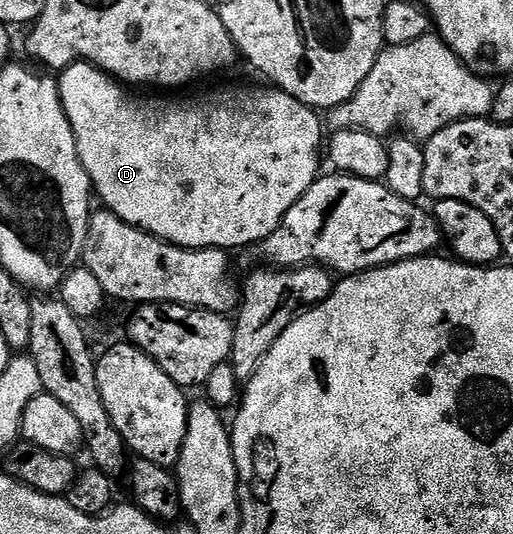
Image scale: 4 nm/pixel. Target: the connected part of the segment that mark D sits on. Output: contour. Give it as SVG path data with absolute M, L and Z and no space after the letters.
M76 63L70 65L65 70L62 70L58 74L57 84L59 86L59 100L63 103L63 110L65 115L69 119L69 123L73 127L73 135L75 136L75 142L77 143L77 151L79 152L79 158L81 163L85 167L85 171L89 175L94 192L104 201L106 208L110 212L117 214L122 221L135 225L138 229L143 229L146 233L152 233L155 237L160 237L163 241L170 241L173 245L179 245L182 249L225 249L228 251L234 251L238 245L255 245L258 246L269 235L273 235L273 231L277 231L277 227L282 225L285 215L293 207L293 203L297 203L297 199L301 199L301 195L305 195L305 191L309 191L309 187L320 176L321 170L319 170L319 153L321 157L321 150L325 145L325 133L323 137L323 129L325 130L324 122L321 120L320 114L309 108L305 103L301 103L293 95L284 93L282 89L274 87L266 87L267 89L235 89L232 93L215 93L212 97L203 97L200 101L162 101L162 96L151 95L155 97L134 97L134 92L128 91L120 82L116 81L114 77L103 72L101 69L95 68L94 65L88 65L86 63Z

